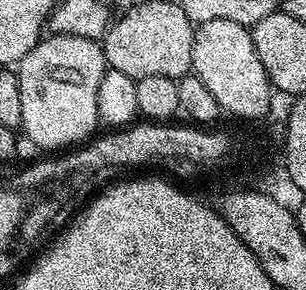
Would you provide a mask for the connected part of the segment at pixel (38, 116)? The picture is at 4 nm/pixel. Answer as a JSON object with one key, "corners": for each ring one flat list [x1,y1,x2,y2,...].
{"corners":[[53,34,40,38,39,44,17,65,21,85,22,134,27,134,37,146,44,147,47,153,58,152,55,151,58,147,71,147,74,143,82,144,90,140,96,134,95,127,100,126,97,117,97,88,101,86,101,77,108,70,102,42]]}

